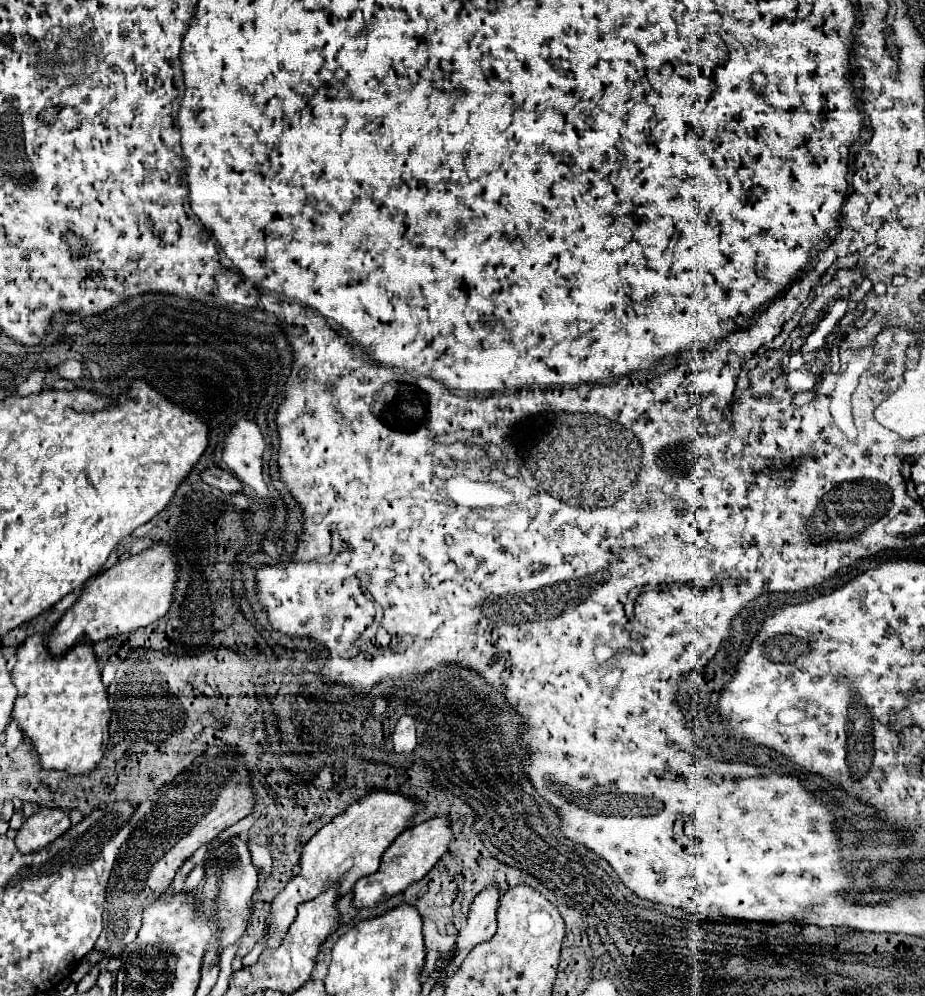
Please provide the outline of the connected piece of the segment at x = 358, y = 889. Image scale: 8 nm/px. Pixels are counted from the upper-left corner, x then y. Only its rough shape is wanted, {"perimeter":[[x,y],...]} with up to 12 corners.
{"perimeter":[[433,817],[403,831],[381,867],[355,883],[355,907],[373,907],[423,879],[453,831]]}

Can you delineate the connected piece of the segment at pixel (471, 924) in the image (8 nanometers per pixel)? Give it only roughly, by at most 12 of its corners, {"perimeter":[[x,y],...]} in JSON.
{"perimeter":[[499,887],[483,889],[471,903],[455,953],[467,955],[497,929]]}

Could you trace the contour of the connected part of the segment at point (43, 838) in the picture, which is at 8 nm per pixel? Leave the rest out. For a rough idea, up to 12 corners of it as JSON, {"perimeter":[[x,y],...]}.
{"perimeter":[[39,807],[19,829],[21,853],[39,851],[71,827],[63,809]]}

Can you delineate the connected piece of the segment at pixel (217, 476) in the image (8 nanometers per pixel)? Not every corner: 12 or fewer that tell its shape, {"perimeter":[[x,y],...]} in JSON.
{"perimeter":[[209,467],[201,473],[205,483],[225,493],[241,493],[235,475]]}

